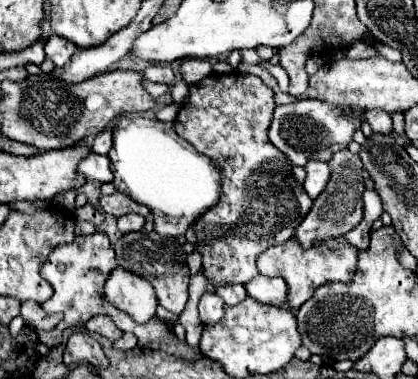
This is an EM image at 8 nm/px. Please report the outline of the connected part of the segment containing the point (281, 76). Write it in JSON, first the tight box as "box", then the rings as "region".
{"box":[259,61,290,92],"region":[[[265,61],[259,64],[259,66],[267,69],[274,76],[283,92],[288,92],[290,84],[289,77],[287,72],[280,65],[271,65],[269,62]]]}

